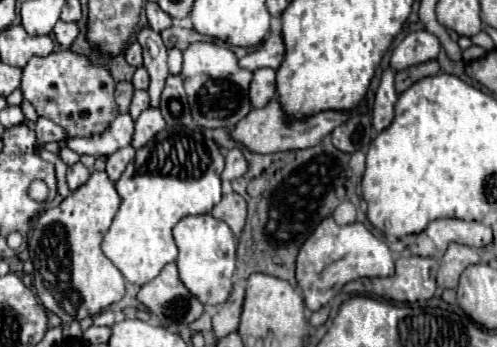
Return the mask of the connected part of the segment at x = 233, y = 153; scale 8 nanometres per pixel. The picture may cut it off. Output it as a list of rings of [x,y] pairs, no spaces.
[[[232,148],[228,154],[226,154],[226,168],[222,172],[222,180],[236,180],[240,176],[244,176],[248,172],[248,160],[244,158],[242,150],[240,148]]]

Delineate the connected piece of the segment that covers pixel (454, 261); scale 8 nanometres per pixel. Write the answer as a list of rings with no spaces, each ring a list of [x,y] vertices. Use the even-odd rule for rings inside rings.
[[[450,244],[440,262],[438,286],[442,290],[456,288],[462,270],[474,262],[480,262],[480,256],[476,254],[476,250],[472,250],[470,246],[462,246],[462,244]]]

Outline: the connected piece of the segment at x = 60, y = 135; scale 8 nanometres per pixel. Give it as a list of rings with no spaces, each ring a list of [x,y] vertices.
[[[38,118],[36,124],[34,124],[34,132],[36,132],[38,146],[44,146],[48,142],[68,140],[66,132],[58,124],[54,124],[52,120],[48,120],[48,118]]]

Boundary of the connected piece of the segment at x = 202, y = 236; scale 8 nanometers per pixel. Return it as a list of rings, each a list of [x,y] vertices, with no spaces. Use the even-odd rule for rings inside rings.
[[[212,214],[186,216],[174,226],[174,240],[178,244],[178,272],[182,284],[202,304],[224,304],[232,290],[232,278],[236,270],[236,238],[226,222]]]

